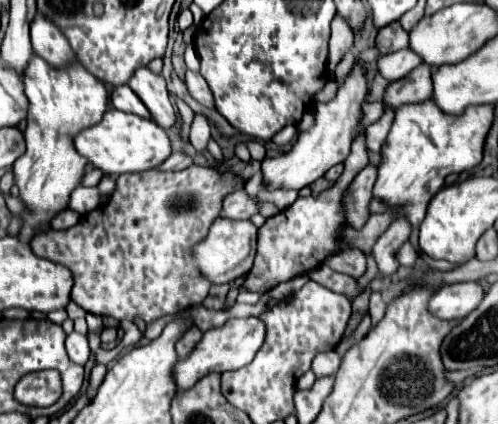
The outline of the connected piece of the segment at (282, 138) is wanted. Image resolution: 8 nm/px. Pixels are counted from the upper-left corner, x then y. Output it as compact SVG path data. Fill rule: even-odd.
M286 126L282 132L278 132L278 134L272 138L272 142L278 144L278 146L284 146L284 144L288 144L294 136L296 136L296 128L294 128L294 126Z

